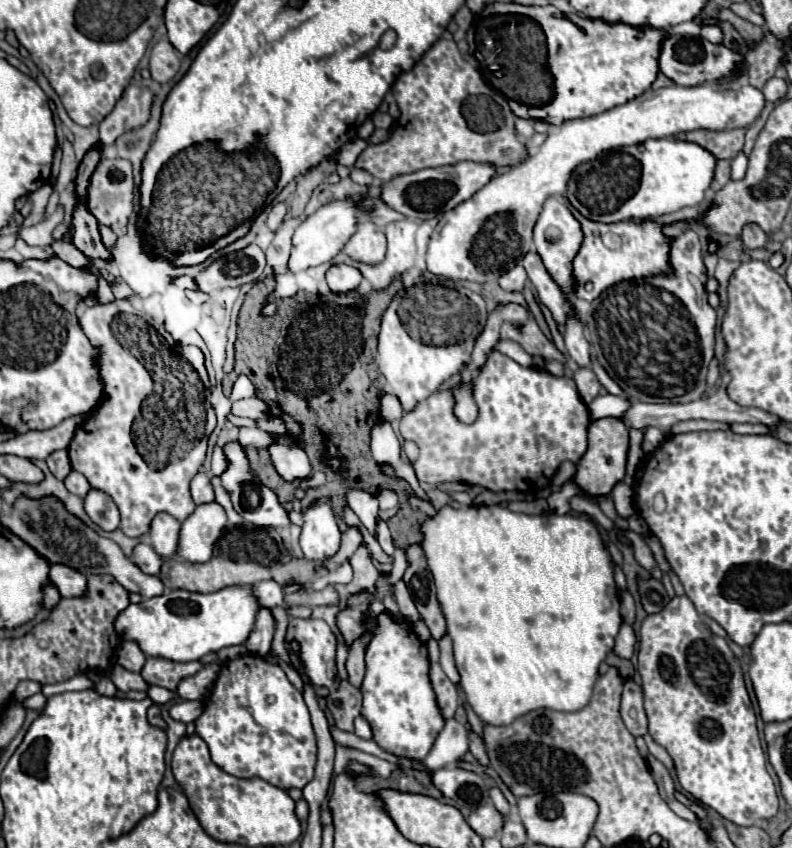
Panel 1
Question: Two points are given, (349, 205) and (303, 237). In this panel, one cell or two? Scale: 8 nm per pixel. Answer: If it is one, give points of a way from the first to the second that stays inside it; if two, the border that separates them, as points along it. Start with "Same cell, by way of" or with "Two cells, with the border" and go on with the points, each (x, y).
Same cell, by way of (326, 216)

